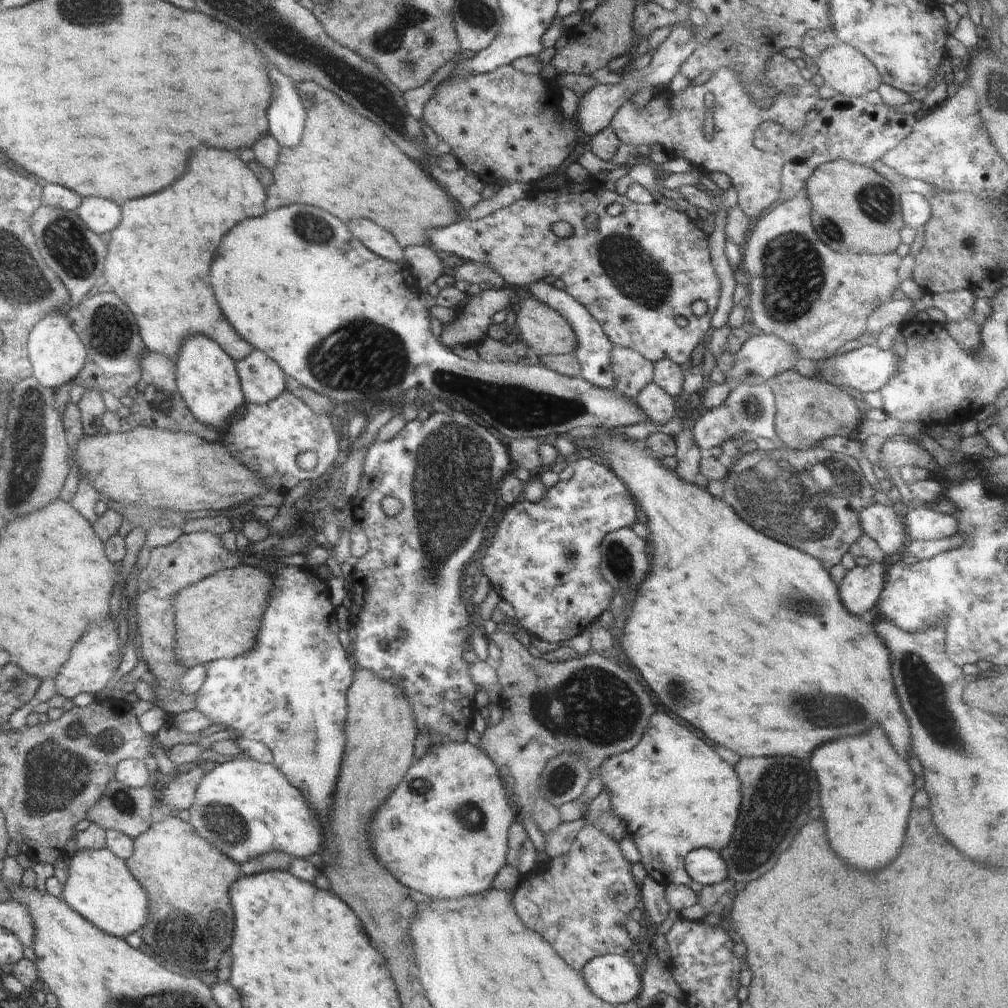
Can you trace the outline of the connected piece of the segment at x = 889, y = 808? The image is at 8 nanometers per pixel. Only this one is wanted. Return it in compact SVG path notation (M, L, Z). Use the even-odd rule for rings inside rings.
M868 730L854 738L828 742L814 750L810 764L820 782L820 808L832 850L852 868L874 872L900 854L912 796L914 774L892 750L884 730Z

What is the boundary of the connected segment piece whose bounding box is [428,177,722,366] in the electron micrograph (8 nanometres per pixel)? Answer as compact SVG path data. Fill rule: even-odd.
M590 177L583 182L568 180L556 189L530 193L479 220L464 218L447 227L428 230L428 248L435 253L455 254L465 261L486 264L512 287L530 286L538 280L552 281L598 321L613 346L636 350L652 363L670 358L674 364L682 366L690 362L690 354L705 338L720 298L722 284L710 261L708 238L709 235L695 226L685 211L662 206L656 200L649 204L630 201L626 195L608 190ZM614 202L624 206L618 216L608 214L608 206ZM588 214L598 216L594 228L586 226ZM560 220L572 226L571 236L561 238L552 232L552 224ZM600 300L606 300L604 308L598 304ZM697 300L707 303L708 310L703 316L692 313L691 306Z

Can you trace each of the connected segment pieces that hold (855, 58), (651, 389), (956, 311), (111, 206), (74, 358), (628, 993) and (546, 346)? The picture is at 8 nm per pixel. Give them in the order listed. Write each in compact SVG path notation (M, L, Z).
M840 40L834 46L828 46L826 50L822 50L817 56L815 64L818 66L818 72L824 78L825 84L846 96L865 97L872 90L877 91L881 83L878 69L856 48L852 48Z
M654 381L646 384L636 398L642 412L656 425L666 424L674 417L674 400L665 390L662 390Z
M958 290L958 291L948 291L942 293L929 293L928 291L924 292L924 297L919 301L921 307L932 306L942 310L946 314L946 318L949 322L958 322L960 320L966 320L971 318L975 308L976 297L973 290Z
M84 198L75 213L80 218L84 218L82 222L97 235L112 232L120 224L120 218L122 218L120 206L104 198Z
M54 310L50 314L46 314L45 318L38 321L38 326L34 326L32 332L29 334L28 350L30 362L33 364L33 377L37 378L42 386L50 389L67 388L68 384L74 380L81 373L84 364L86 364L86 347L82 342L81 337L77 331L70 326L68 318L62 316L62 312Z
M608 953L586 962L581 975L596 998L616 1006L637 1000L643 985L642 968L634 959Z
M526 296L520 302L515 322L520 328L522 341L537 353L574 355L574 350L580 348L580 340L576 340L572 324L533 296Z

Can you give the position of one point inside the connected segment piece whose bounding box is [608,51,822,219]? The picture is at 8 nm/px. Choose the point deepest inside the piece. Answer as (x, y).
(674, 121)

